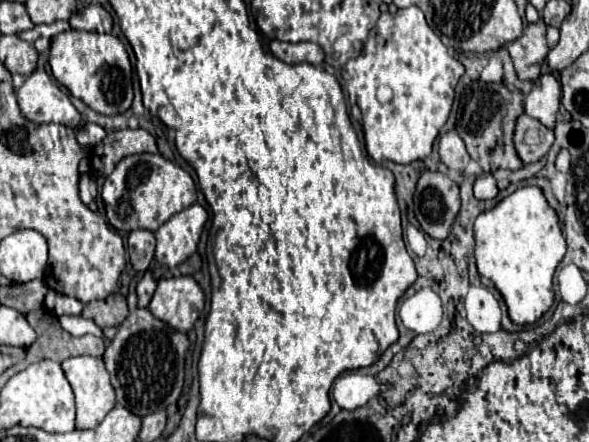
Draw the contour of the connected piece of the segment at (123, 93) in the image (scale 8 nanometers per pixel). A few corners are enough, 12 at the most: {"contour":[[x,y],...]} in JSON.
{"contour":[[68,29],[52,37],[52,75],[102,115],[132,105],[122,41]]}

